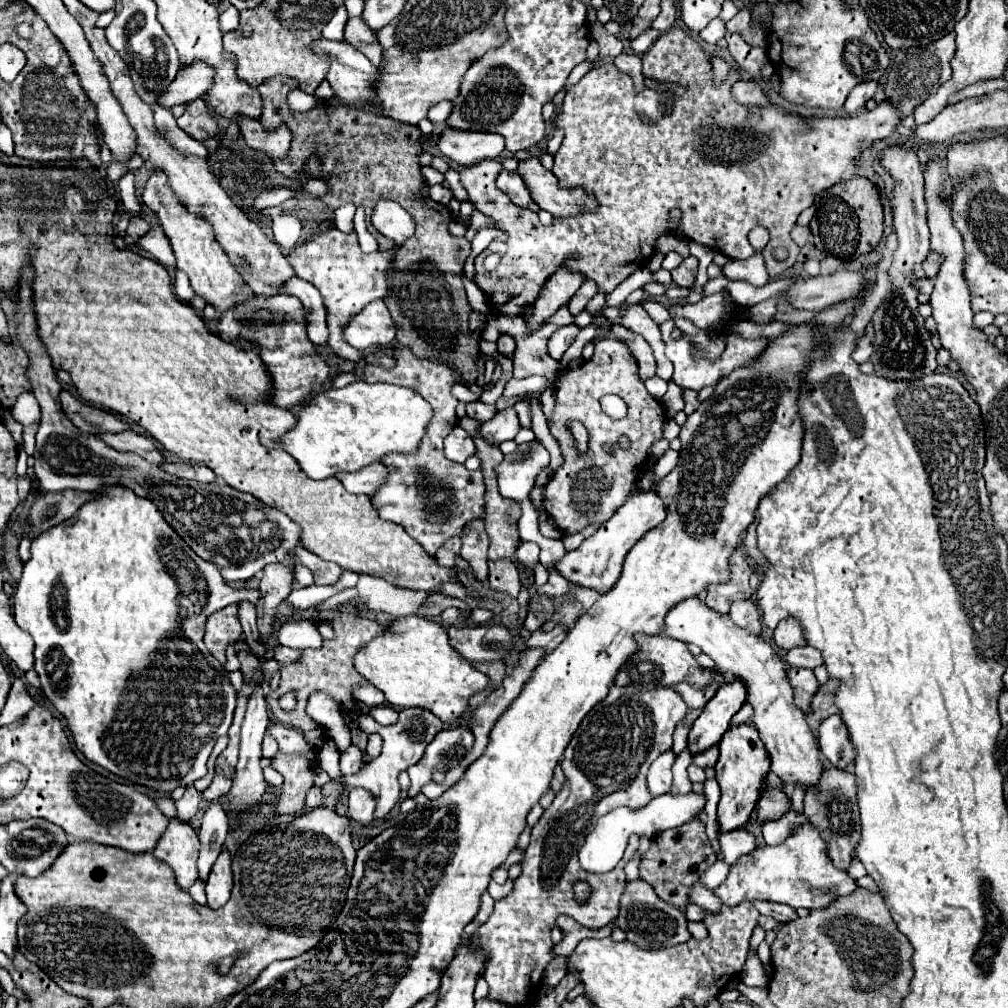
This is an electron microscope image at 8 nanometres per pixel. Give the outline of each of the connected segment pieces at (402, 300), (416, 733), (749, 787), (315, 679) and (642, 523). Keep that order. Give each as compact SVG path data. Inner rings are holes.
M273 76L259 86L263 96L261 122L267 130L277 128L279 122L287 122L293 132L291 152L285 160L273 162L275 168L283 176L301 184L307 180L301 166L313 152L317 152L323 160L323 180L331 186L331 192L323 198L323 202L331 208L339 208L347 202L365 206L367 230L377 238L381 250L393 248L395 244L371 224L377 202L395 200L411 214L415 220L415 234L403 242L395 256L395 266L389 270L389 294L385 296L385 304L397 328L397 342L411 348L419 358L427 358L435 364L447 364L459 372L465 382L475 382L475 358L479 354L481 330L469 330L469 316L473 314L473 308L467 300L461 272L463 262L471 252L471 244L449 232L449 220L453 220L451 210L431 200L427 194L427 184L419 174L417 162L417 154L421 152L421 130L355 106L335 108L325 100L319 100L309 112L289 112L287 92L295 86L297 80L289 76Z
M403 708L399 712L399 722L393 724L393 726L381 726L373 718L369 718L369 714L367 714L367 716L359 718L359 728L361 730L373 730L373 732L381 734L383 750L375 760L365 764L361 768L361 772L357 772L353 776L341 776L341 778L343 778L345 786L361 786L361 788L369 790L371 794L375 794L375 798L377 798L375 820L379 820L397 804L397 800L401 796L399 782L397 782L399 772L407 770L411 764L419 762L419 758L423 756L427 744L445 728L445 724L443 724L443 720L435 718L435 714L427 712L425 708Z
M741 724L729 728L719 742L719 760L715 764L715 780L721 788L721 800L717 806L717 826L719 832L731 832L741 828L747 820L755 802L763 790L763 778L769 772L769 754L759 740L757 728L751 724Z
M335 612L333 620L327 620L327 622L331 624L331 628L335 632L335 638L323 640L321 648L301 650L299 660L295 660L287 668L281 668L279 686L277 686L277 690L271 690L269 696L267 696L269 710L285 726L297 726L299 730L317 730L319 728L319 722L315 722L305 712L307 698L315 692L323 692L323 694L331 696L339 704L339 710L341 710L343 716L353 714L353 708L355 708L353 688L361 682L367 682L367 680L363 680L363 676L359 676L359 672L355 672L353 658L355 658L355 652L359 652L359 648L363 644L371 642L375 636L381 636L381 632L385 632L385 628L379 626L375 620L351 620L351 614L341 614L341 612ZM289 690L297 692L297 708L293 712L283 712L281 706L279 706L279 696L289 692Z
M653 488L641 490L633 496L629 496L627 504L623 504L623 508L619 508L619 512L615 512L615 516L611 516L611 520L607 524L601 524L599 530L591 538L583 540L583 544L577 550L567 552L555 564L555 568L561 572L561 576L565 576L573 584L595 588L597 592L607 592L621 574L625 554L633 548L633 544L647 530L659 526L663 520L665 520L665 504L663 504L661 496L657 496L657 492Z

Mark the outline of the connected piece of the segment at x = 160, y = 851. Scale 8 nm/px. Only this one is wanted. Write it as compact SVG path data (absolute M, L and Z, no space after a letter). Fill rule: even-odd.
M171 818L167 830L153 850L153 856L173 868L181 888L187 890L197 880L195 860L199 858L199 838L191 824L181 822L179 818Z

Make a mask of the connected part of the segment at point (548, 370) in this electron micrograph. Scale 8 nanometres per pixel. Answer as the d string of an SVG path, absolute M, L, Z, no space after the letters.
M563 304L547 322L541 324L539 330L531 330L529 324L521 318L521 316L515 316L515 320L507 320L507 318L513 318L508 316L498 316L498 314L490 313L488 315L488 325L493 326L499 330L499 332L507 332L515 338L515 354L513 354L513 364L515 364L515 378L525 378L525 376L533 376L533 374L539 374L539 376L545 376L545 378L555 378L561 370L559 362L555 362L549 354L547 354L547 340L551 338L551 334L555 330L559 330L561 326L567 326L573 322L573 316L569 312L569 304Z

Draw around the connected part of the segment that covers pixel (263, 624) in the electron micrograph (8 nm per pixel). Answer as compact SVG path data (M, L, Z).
M267 564L267 568L263 568L263 578L259 582L261 600L257 604L257 626L261 632L261 642L273 634L273 616L277 614L277 606L293 590L293 580L293 568L289 564Z

